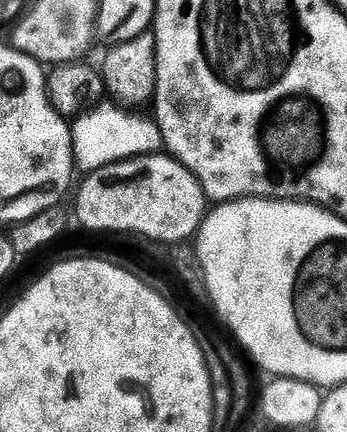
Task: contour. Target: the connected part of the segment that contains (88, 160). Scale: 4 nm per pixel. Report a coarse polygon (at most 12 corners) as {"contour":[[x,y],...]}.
{"contour":[[106,101],[73,120],[77,170],[161,152],[157,122]]}

